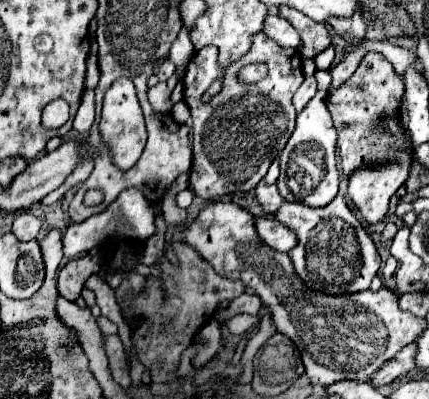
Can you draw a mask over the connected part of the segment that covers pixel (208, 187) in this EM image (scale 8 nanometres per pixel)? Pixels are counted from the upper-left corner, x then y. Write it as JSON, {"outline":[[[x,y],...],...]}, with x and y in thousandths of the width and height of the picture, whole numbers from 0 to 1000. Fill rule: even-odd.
{"outline":[[[613,80],[594,85],[590,125],[529,170],[506,165],[501,115],[469,120],[445,140],[427,216],[450,301],[450,421],[441,456],[464,496],[515,496],[552,476],[590,476],[590,466],[618,446],[632,406],[664,371],[664,356],[688,326],[692,276],[683,271],[678,246],[706,201],[697,125],[660,120]],[[599,155],[622,165],[622,195],[590,211],[562,211],[552,190],[557,175]],[[515,180],[524,195],[520,226],[492,256],[473,261],[473,231]]]}

